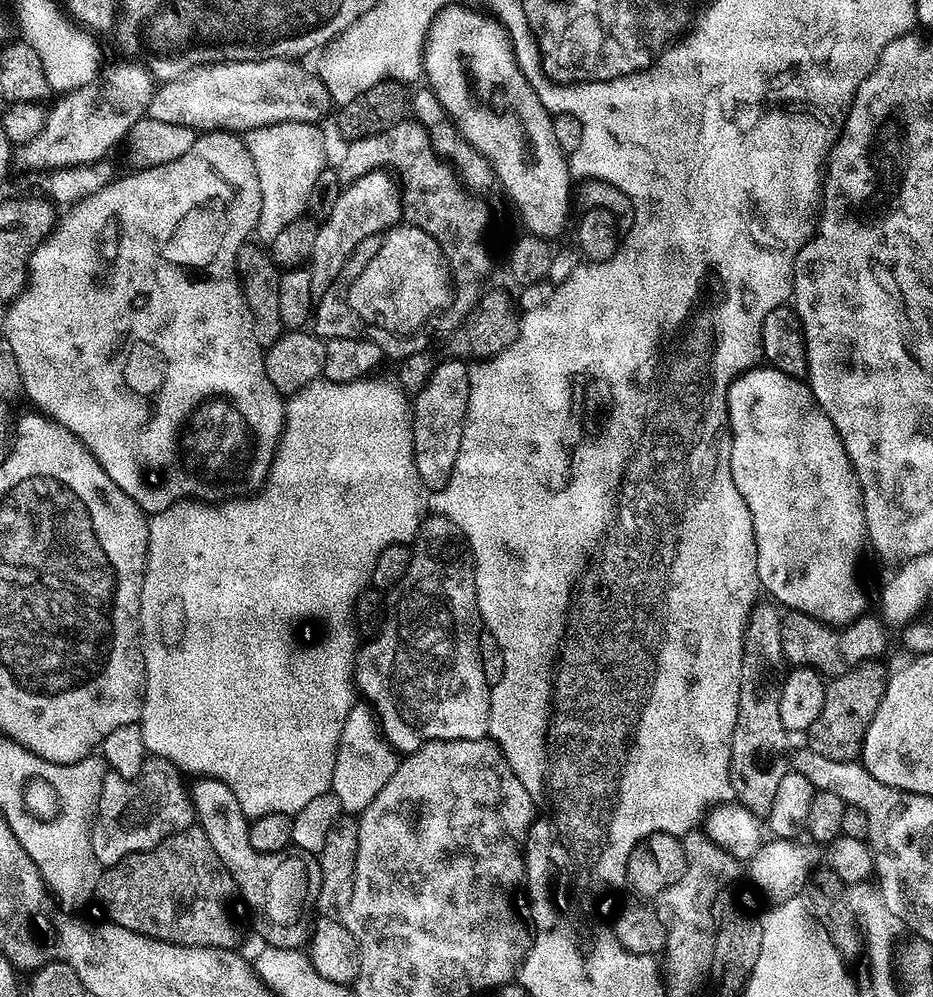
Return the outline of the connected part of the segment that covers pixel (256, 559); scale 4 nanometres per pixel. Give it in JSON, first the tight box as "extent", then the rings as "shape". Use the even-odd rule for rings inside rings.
{"extent":[138,378,426,818],"shape":[[[321,378],[310,382],[302,390],[291,393],[284,405],[284,433],[280,435],[280,442],[276,445],[270,471],[267,473],[267,479],[264,481],[263,488],[259,489],[258,494],[249,495],[247,498],[228,498],[223,502],[181,502],[172,504],[166,510],[155,513],[148,522],[148,558],[144,570],[144,581],[142,582],[142,598],[140,599],[140,653],[144,656],[144,705],[138,721],[140,738],[145,749],[153,757],[168,760],[181,773],[193,772],[192,776],[196,778],[208,777],[224,782],[234,792],[235,797],[238,798],[238,805],[241,806],[248,818],[255,818],[262,814],[286,814],[293,817],[298,810],[302,810],[302,806],[306,806],[306,802],[311,802],[313,798],[318,798],[331,789],[338,738],[342,734],[346,714],[350,714],[352,705],[358,696],[354,687],[356,654],[358,651],[356,600],[365,588],[371,585],[374,562],[378,562],[378,554],[382,554],[382,550],[386,550],[386,546],[391,544],[411,545],[420,533],[420,521],[426,512],[426,496],[422,491],[418,470],[414,466],[412,406],[403,388],[397,386],[393,381],[392,385],[388,380],[376,379],[365,378],[339,384],[333,380]]]}

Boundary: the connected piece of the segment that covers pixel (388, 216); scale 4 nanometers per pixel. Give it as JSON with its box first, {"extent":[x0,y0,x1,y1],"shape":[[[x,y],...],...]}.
{"extent":[308,171,402,300],"shape":[[[391,171],[367,172],[349,179],[345,184],[348,185],[340,188],[338,198],[319,221],[317,237],[308,259],[310,290],[316,300],[327,295],[338,282],[336,280],[343,275],[349,257],[363,240],[387,232],[402,220],[401,190]]]}

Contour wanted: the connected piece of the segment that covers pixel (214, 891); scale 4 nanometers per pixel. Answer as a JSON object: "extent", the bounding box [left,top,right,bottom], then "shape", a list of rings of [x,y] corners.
{"extent":[96,826,242,949],"shape":[[[193,826],[176,832],[149,851],[127,855],[115,866],[105,869],[97,884],[96,898],[98,902],[100,900],[107,914],[105,917],[111,923],[143,936],[199,948],[235,949],[242,939],[242,931],[236,925],[236,916],[232,913],[236,908],[232,899],[237,899],[237,896],[234,878],[215,854],[203,830],[199,826]]]}

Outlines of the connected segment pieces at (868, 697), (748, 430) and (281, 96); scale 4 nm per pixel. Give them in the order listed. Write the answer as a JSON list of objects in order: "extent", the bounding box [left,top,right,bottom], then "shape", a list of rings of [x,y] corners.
[{"extent":[806,662,889,760],"shape":[[[865,662],[848,669],[841,676],[833,676],[827,681],[824,689],[822,710],[818,710],[818,718],[809,726],[806,733],[807,747],[813,748],[818,754],[835,760],[850,760],[859,753],[860,743],[864,740],[866,730],[878,710],[878,702],[882,702],[882,694],[888,685],[889,673],[884,672],[880,662]]]},{"extent":[728,366,868,626],"shape":[[[757,366],[741,373],[728,388],[728,430],[732,434],[732,453],[730,454],[730,474],[734,474],[734,486],[738,486],[738,494],[742,494],[742,502],[750,510],[750,518],[754,522],[754,542],[758,546],[758,578],[760,587],[769,592],[777,605],[794,612],[805,612],[814,618],[823,620],[825,624],[843,626],[850,621],[865,615],[868,596],[860,585],[860,551],[866,548],[864,530],[864,507],[862,506],[862,490],[858,478],[852,469],[850,458],[844,449],[838,430],[834,430],[834,422],[818,406],[812,389],[804,380],[795,380],[790,374],[782,374],[782,370],[771,366]]]},{"extent":[147,59,334,134],"shape":[[[291,59],[200,64],[157,87],[147,119],[190,126],[201,133],[223,130],[247,134],[267,124],[316,124],[334,101],[319,75],[296,72],[294,64]]]}]

